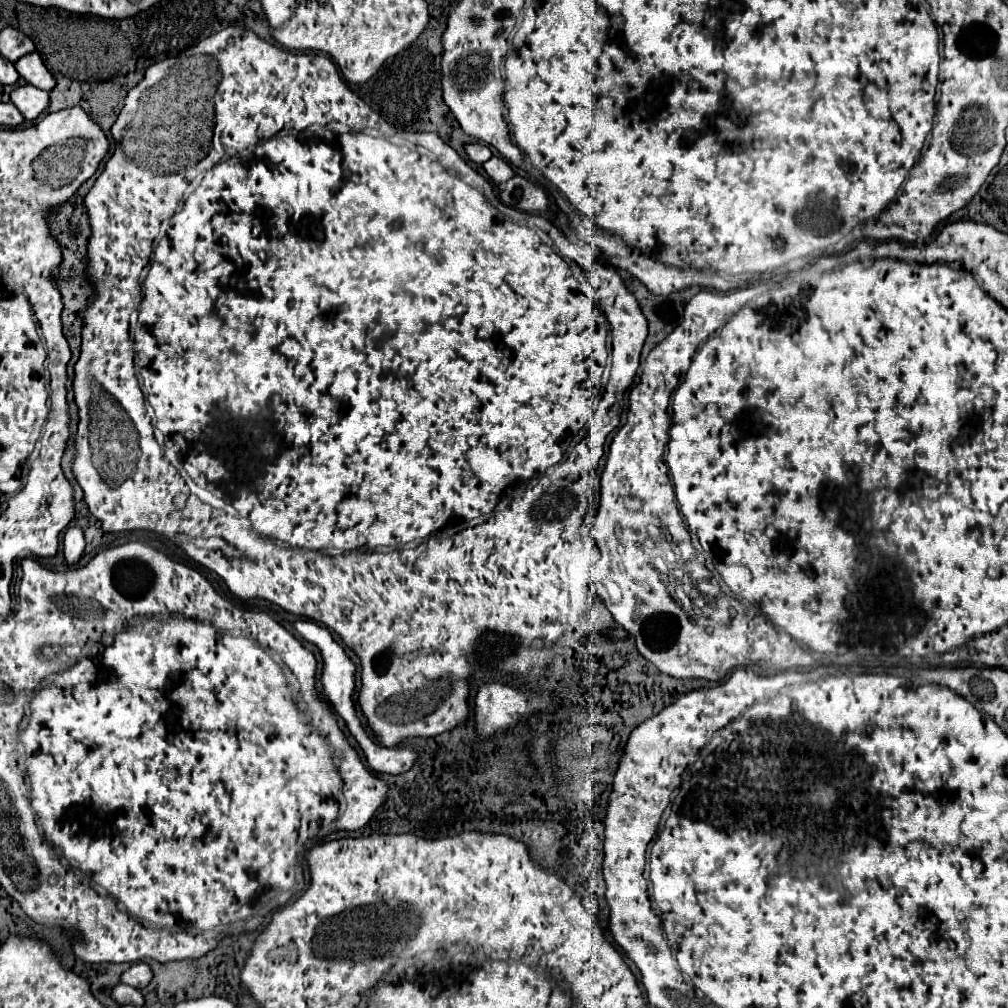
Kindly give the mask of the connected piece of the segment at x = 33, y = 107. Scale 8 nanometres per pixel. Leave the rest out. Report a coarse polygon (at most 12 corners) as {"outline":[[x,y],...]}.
{"outline":[[32,85],[10,93],[10,101],[28,121],[48,107],[50,97]]}

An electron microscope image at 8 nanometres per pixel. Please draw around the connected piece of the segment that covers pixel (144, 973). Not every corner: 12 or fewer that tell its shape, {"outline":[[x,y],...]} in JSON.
{"outline":[[136,963],[122,973],[120,983],[144,989],[152,981],[146,963]]}

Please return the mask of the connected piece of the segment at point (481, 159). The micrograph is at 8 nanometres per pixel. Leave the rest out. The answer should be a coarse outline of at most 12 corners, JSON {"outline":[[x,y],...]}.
{"outline":[[482,143],[466,145],[468,159],[478,165],[492,157],[492,151]]}

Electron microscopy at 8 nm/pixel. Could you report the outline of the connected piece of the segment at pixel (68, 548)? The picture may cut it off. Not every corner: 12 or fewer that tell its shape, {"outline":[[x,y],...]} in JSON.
{"outline":[[80,527],[64,533],[64,557],[76,563],[84,551],[84,533]]}

